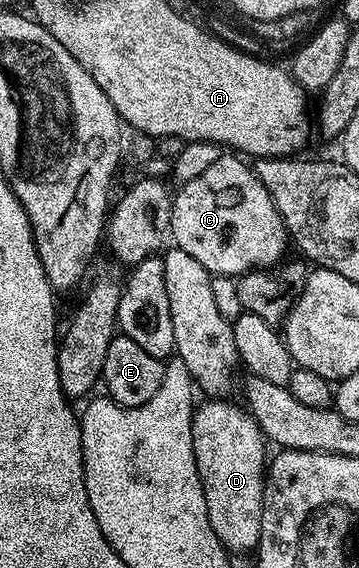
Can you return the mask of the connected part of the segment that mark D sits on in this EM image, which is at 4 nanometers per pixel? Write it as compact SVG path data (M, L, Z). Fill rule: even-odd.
M226 399L199 404L193 419L193 454L201 475L209 523L227 552L253 552L263 523L263 487L268 465L266 440L249 412Z

